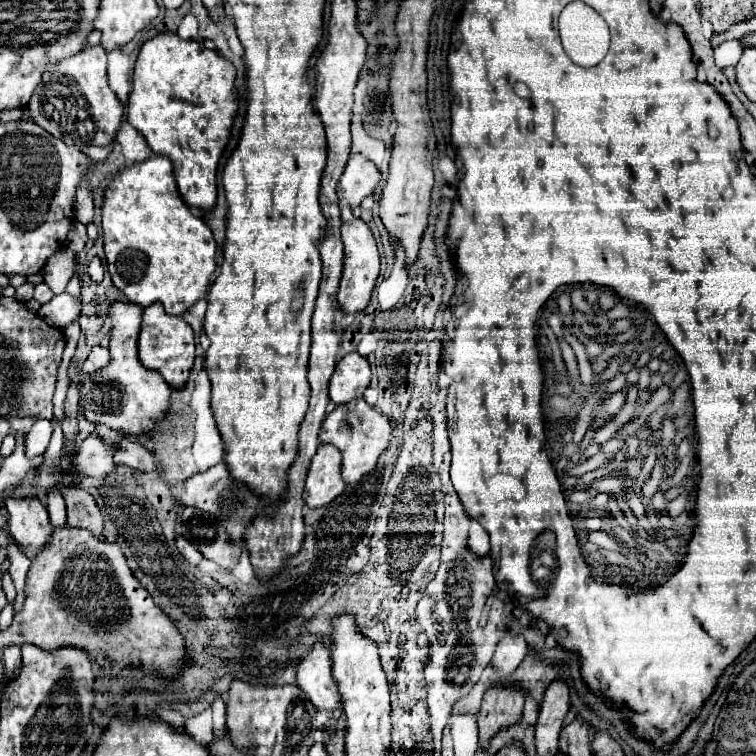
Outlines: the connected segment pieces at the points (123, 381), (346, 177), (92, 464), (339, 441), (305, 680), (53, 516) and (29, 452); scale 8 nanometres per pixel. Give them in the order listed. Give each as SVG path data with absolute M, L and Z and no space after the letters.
M112 302L110 304L110 320L112 320L112 336L110 336L110 366L92 374L82 382L80 390L80 406L88 420L96 424L106 424L112 430L122 430L126 434L142 434L148 432L156 420L168 412L170 386L158 374L158 370L144 368L138 358L138 334L142 324L142 306L134 306L132 302Z
M352 154L338 182L338 198L346 200L350 208L358 208L366 196L374 194L380 178L382 174L374 166L374 162L370 162L362 154Z
M90 434L86 436L86 440L80 444L74 462L72 462L72 470L78 474L78 478L82 476L94 476L98 480L108 478L116 464L114 464L114 444L108 444L100 434Z
M354 398L354 402L346 402L342 406L336 406L330 414L326 414L322 426L320 426L320 442L332 444L342 454L342 480L346 484L356 484L364 474L372 472L376 468L376 462L380 454L388 448L392 434L392 420L372 408L364 398Z
M324 640L314 642L310 652L296 662L296 686L310 698L320 712L334 712L326 724L330 736L336 734L336 722L342 716L342 696L332 676L330 646Z
M52 490L46 498L46 508L48 508L48 514L50 514L50 524L52 526L64 526L66 522L67 512L66 504L64 504L64 498L60 494L60 490Z
M47 419L38 420L26 436L26 458L34 460L42 456L44 450L48 448L50 436L52 436L52 422Z

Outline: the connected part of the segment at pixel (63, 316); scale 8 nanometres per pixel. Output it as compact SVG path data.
M62 292L56 294L50 302L42 304L38 314L54 328L64 328L66 324L70 324L72 320L76 320L80 316L80 300L72 298L70 294Z

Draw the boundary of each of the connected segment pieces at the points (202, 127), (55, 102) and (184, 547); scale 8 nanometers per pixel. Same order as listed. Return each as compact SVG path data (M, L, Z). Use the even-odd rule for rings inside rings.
M162 32L144 42L132 76L132 92L128 96L128 122L146 138L154 154L166 156L174 164L178 190L188 206L212 208L216 204L216 166L220 154L228 142L232 116L236 112L234 96L234 64L220 56L216 50L208 50L198 40L182 40L174 32Z
M86 46L86 50L62 60L54 70L46 70L42 74L42 84L28 102L28 110L38 126L68 146L112 144L124 122L124 106L108 86L106 50L102 46Z
M178 536L176 538L176 546L178 546L178 550L180 550L180 554L190 562L190 564L194 564L194 566L200 566L206 558L186 540L186 538L182 538L182 536Z

